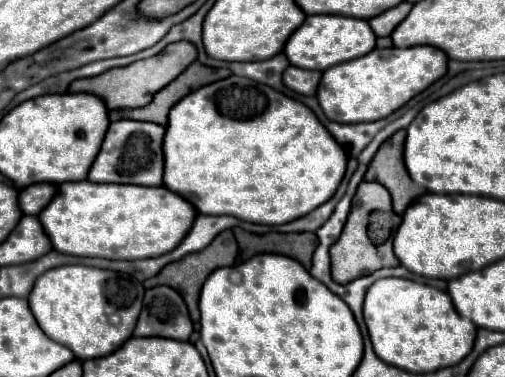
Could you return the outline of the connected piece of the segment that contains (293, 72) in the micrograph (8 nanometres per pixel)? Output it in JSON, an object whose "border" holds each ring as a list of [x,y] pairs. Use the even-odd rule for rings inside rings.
{"border":[[[287,67],[283,73],[283,83],[287,89],[299,95],[315,95],[321,81],[321,71],[307,71],[299,67]]]}

